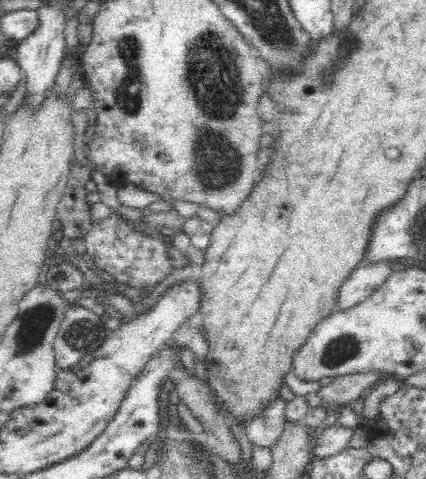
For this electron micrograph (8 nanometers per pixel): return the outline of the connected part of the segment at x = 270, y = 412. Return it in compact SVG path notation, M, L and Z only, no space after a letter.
M276 397L263 411L246 421L245 433L252 446L271 448L278 440L284 425L286 424L286 401L282 397Z

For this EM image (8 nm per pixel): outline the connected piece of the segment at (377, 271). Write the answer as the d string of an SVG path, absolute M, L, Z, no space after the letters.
M380 260L372 264L359 264L339 286L335 310L348 310L366 300L390 276L390 263L390 260Z

